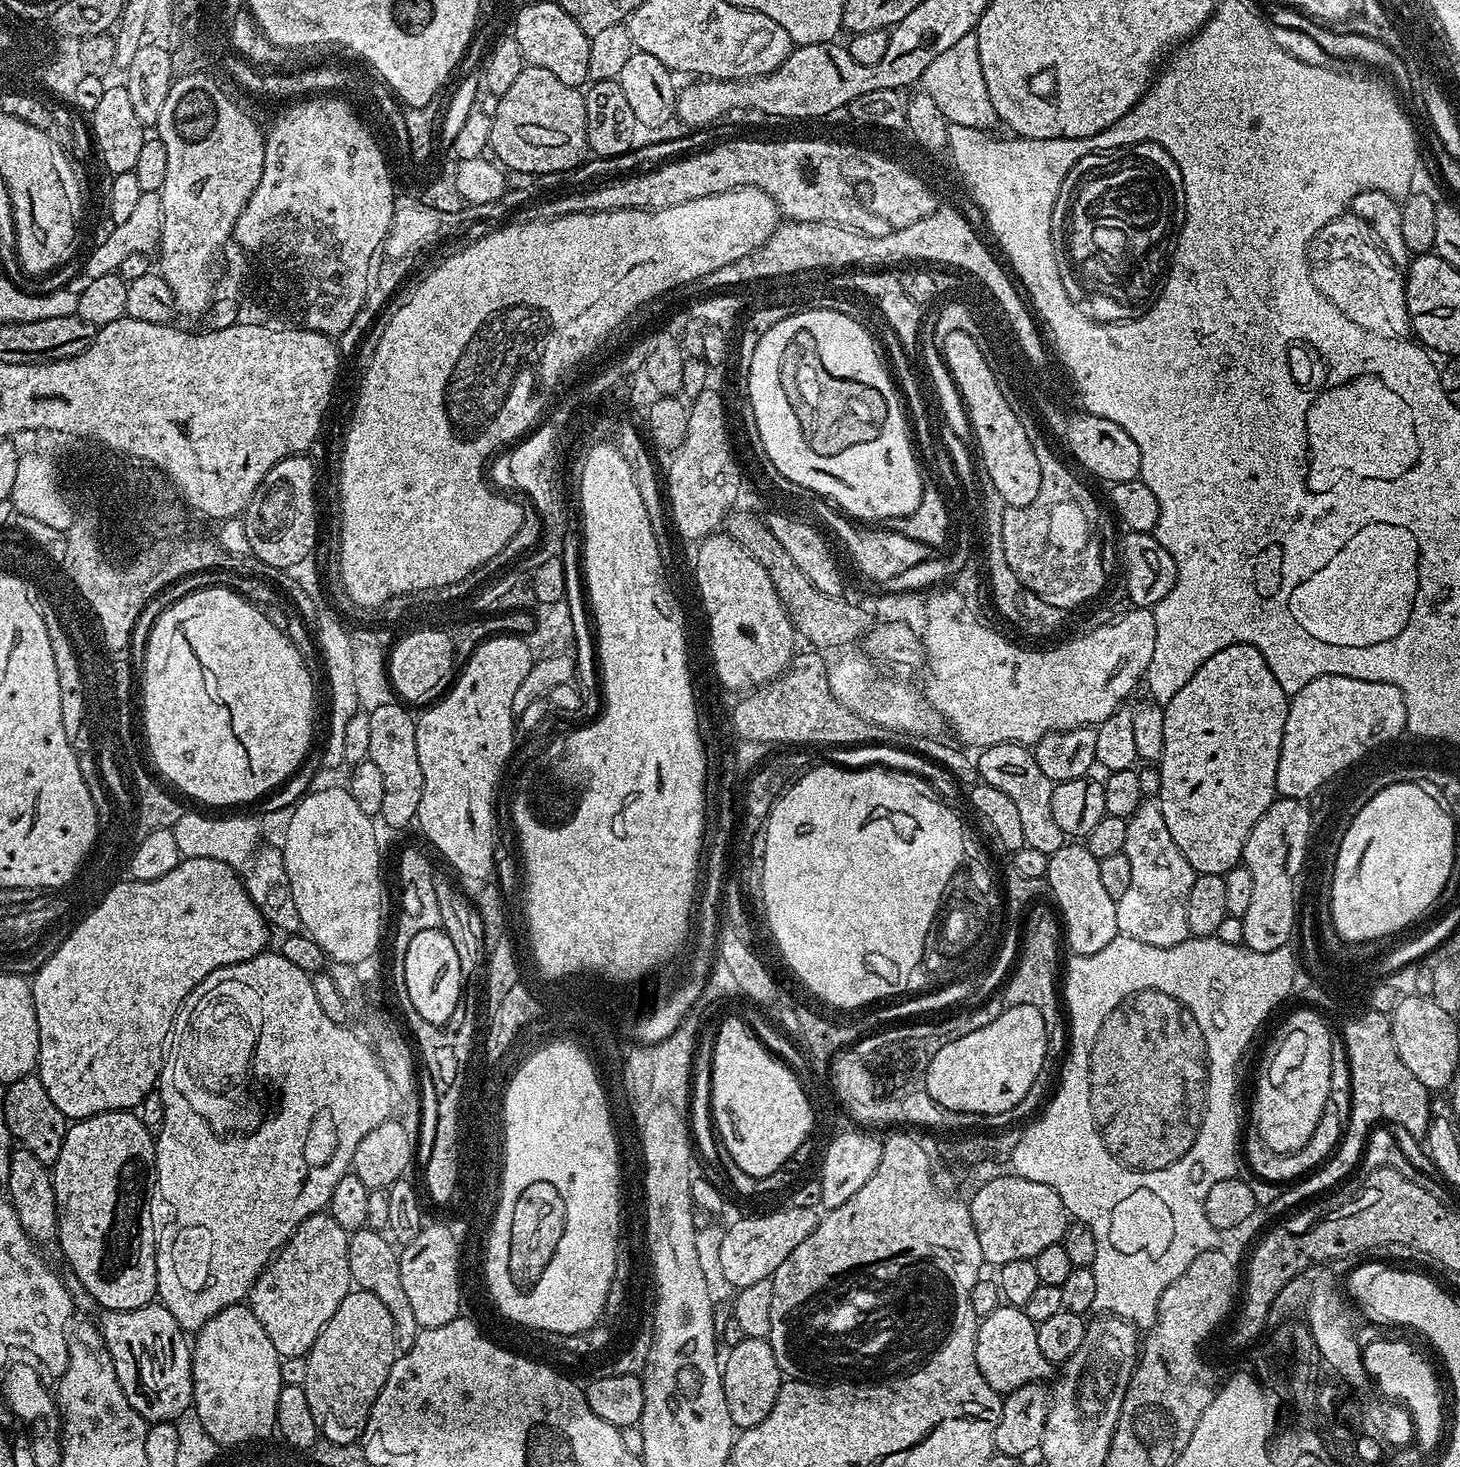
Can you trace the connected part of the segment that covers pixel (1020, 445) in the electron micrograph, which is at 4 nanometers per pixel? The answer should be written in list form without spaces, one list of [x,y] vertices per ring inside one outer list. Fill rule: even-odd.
[[[951,332],[942,341],[942,352],[950,357],[950,371],[954,374],[957,390],[964,400],[974,437],[974,448],[978,453],[983,475],[984,472],[988,475],[988,484],[1000,487],[1000,493],[1003,497],[1008,497],[1010,507],[1030,506],[1030,502],[1038,498],[1038,490],[1042,486],[1042,470],[1038,466],[1034,449],[1026,438],[1025,427],[1010,408],[1010,402],[1002,396],[994,372],[987,364],[982,350],[970,334]]]

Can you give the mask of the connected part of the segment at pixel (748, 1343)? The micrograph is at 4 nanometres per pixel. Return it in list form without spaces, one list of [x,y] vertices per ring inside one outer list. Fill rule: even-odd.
[[[744,1339],[727,1349],[728,1357],[722,1360],[724,1377],[724,1393],[726,1394],[726,1410],[730,1410],[730,1418],[737,1429],[753,1428],[774,1410],[774,1402],[778,1398],[778,1390],[782,1383],[780,1364],[774,1358],[774,1350],[769,1341]]]

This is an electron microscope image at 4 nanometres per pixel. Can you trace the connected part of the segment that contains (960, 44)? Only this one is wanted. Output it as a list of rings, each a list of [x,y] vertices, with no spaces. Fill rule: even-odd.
[[[975,35],[954,42],[950,50],[938,54],[930,66],[926,66],[922,77],[922,90],[934,98],[938,110],[948,119],[949,125],[958,128],[973,128],[987,133],[988,128],[997,127],[998,121],[994,102],[990,102],[990,93],[986,91],[986,78],[982,78],[982,62],[978,59],[978,42]]]

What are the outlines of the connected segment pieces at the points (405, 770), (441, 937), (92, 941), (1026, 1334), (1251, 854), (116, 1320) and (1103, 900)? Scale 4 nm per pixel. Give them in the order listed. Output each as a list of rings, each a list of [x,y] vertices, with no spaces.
[[[391,702],[373,708],[368,712],[370,718],[368,759],[374,762],[374,766],[378,766],[378,771],[382,774],[386,789],[382,797],[382,810],[379,819],[381,821],[385,820],[392,828],[404,828],[408,823],[413,823],[418,814],[418,802],[422,802],[422,766],[418,766],[418,742],[416,741],[417,717],[415,715],[411,716],[407,710],[409,711],[403,703]]]
[[[440,928],[422,930],[422,934],[414,934],[414,938],[410,938],[410,946],[406,946],[402,963],[404,992],[412,1003],[411,1011],[422,1014],[422,1018],[426,1018],[426,1022],[431,1024],[445,1024],[450,1014],[454,1014],[460,995],[465,989],[457,951],[454,950],[450,938]]]
[[[184,858],[170,874],[162,874],[162,878],[126,882],[116,886],[112,897],[104,901],[104,908],[78,934],[78,938],[67,938],[64,945],[57,943],[51,955],[35,969],[36,977],[31,977],[34,1010],[38,1014],[38,1034],[40,1035],[40,1059],[38,1075],[42,1086],[46,1086],[46,1094],[54,1101],[54,1106],[62,1110],[69,1121],[85,1120],[88,1116],[97,1116],[103,1112],[122,1112],[139,1109],[142,1098],[157,1087],[160,1069],[166,1059],[166,1045],[169,1043],[172,1026],[183,1006],[184,1000],[214,970],[225,968],[238,962],[246,962],[269,947],[268,932],[270,925],[263,914],[256,908],[250,894],[245,888],[245,881],[238,875],[237,869],[226,862],[218,862],[214,858]]]
[[[996,1308],[979,1321],[979,1326],[976,1335],[978,1370],[982,1370],[982,1378],[990,1382],[995,1392],[1007,1394],[1045,1379],[1043,1376],[1050,1372],[1050,1366],[1046,1358],[1042,1358],[1042,1350],[1038,1350],[1037,1325],[1026,1318],[1023,1308]]]
[[[1271,804],[1254,822],[1250,838],[1246,838],[1242,863],[1248,867],[1254,877],[1254,891],[1250,894],[1250,907],[1242,918],[1243,947],[1259,952],[1269,952],[1289,947],[1288,939],[1296,928],[1298,915],[1292,909],[1292,892],[1296,868],[1300,868],[1303,857],[1303,843],[1300,840],[1304,832],[1306,818],[1302,810],[1293,804]]]
[[[160,1302],[138,1310],[104,1310],[99,1314],[98,1327],[104,1334],[128,1404],[153,1424],[179,1421],[179,1416],[193,1407],[192,1349],[189,1337],[174,1314]]]
[[[1065,842],[1048,858],[1047,891],[1056,899],[1055,907],[1062,921],[1062,936],[1072,956],[1098,954],[1098,950],[1102,950],[1102,946],[1110,946],[1118,934],[1116,901],[1106,894],[1106,885],[1098,871],[1099,865],[1100,861],[1080,842]]]

